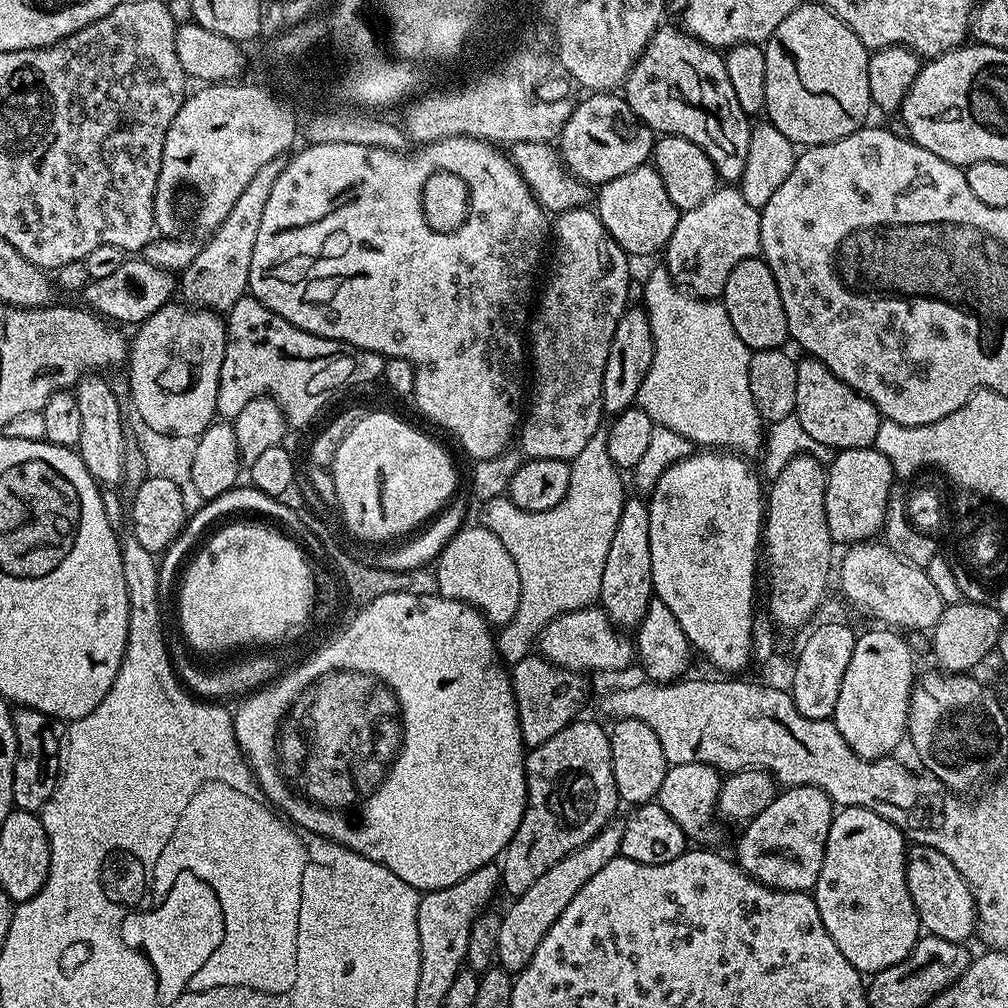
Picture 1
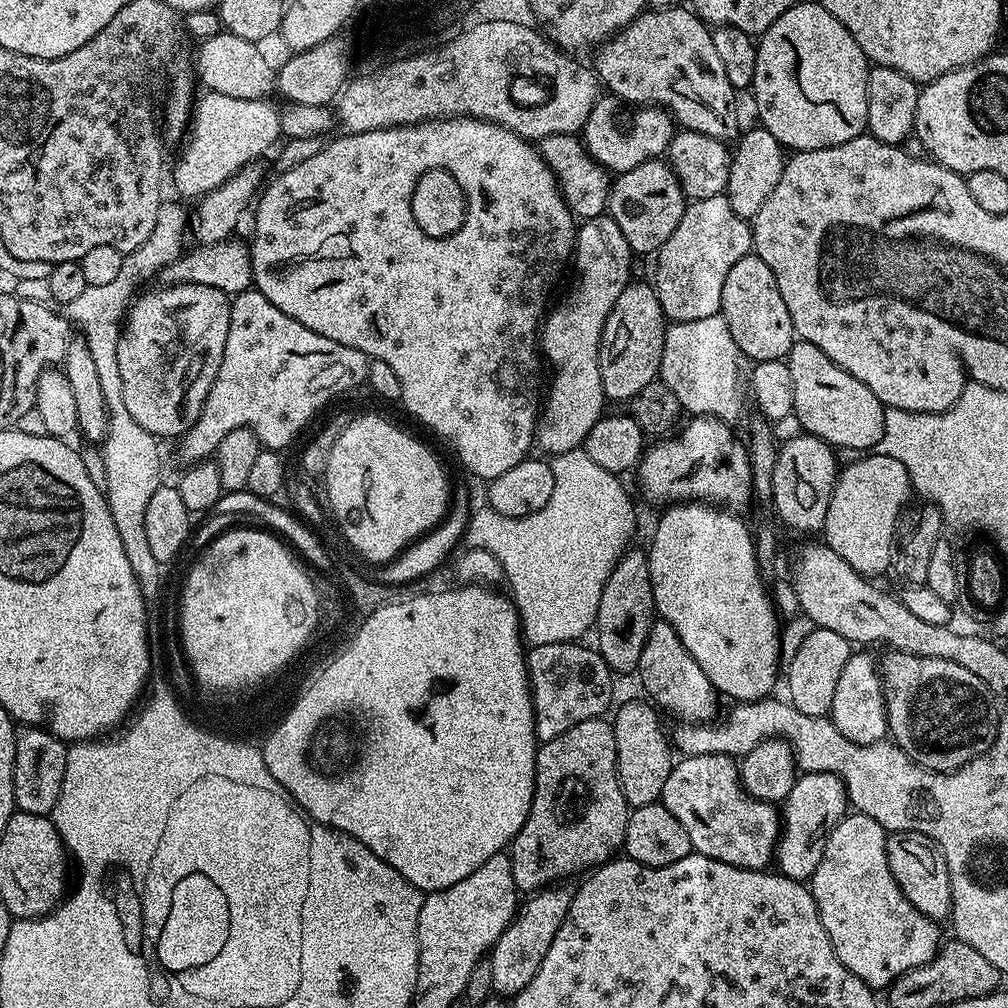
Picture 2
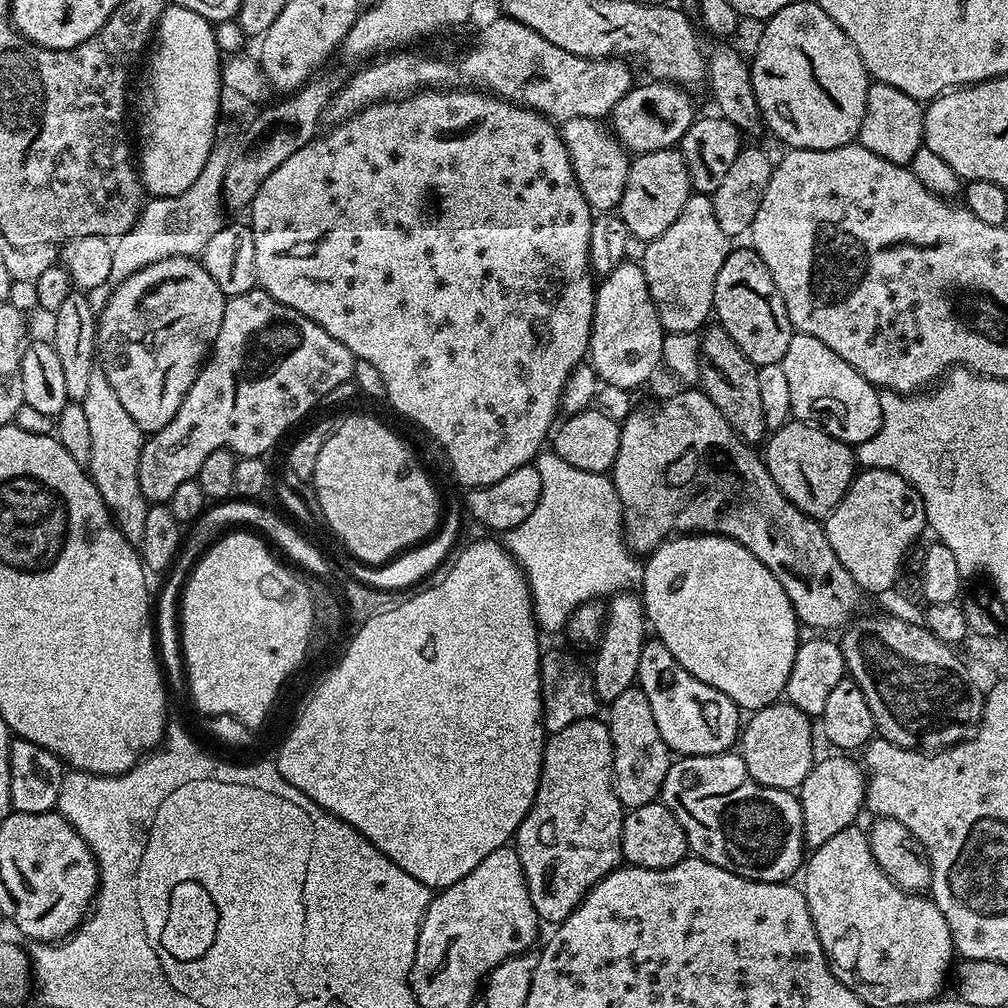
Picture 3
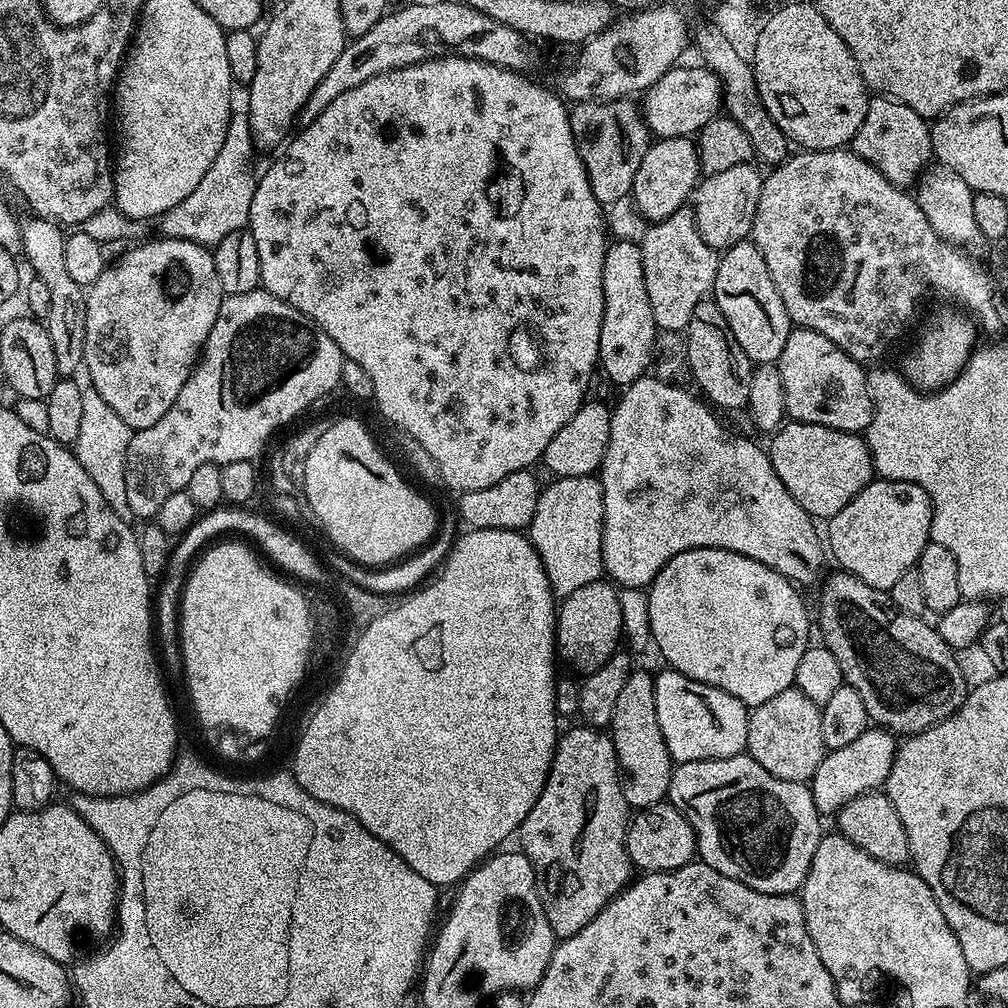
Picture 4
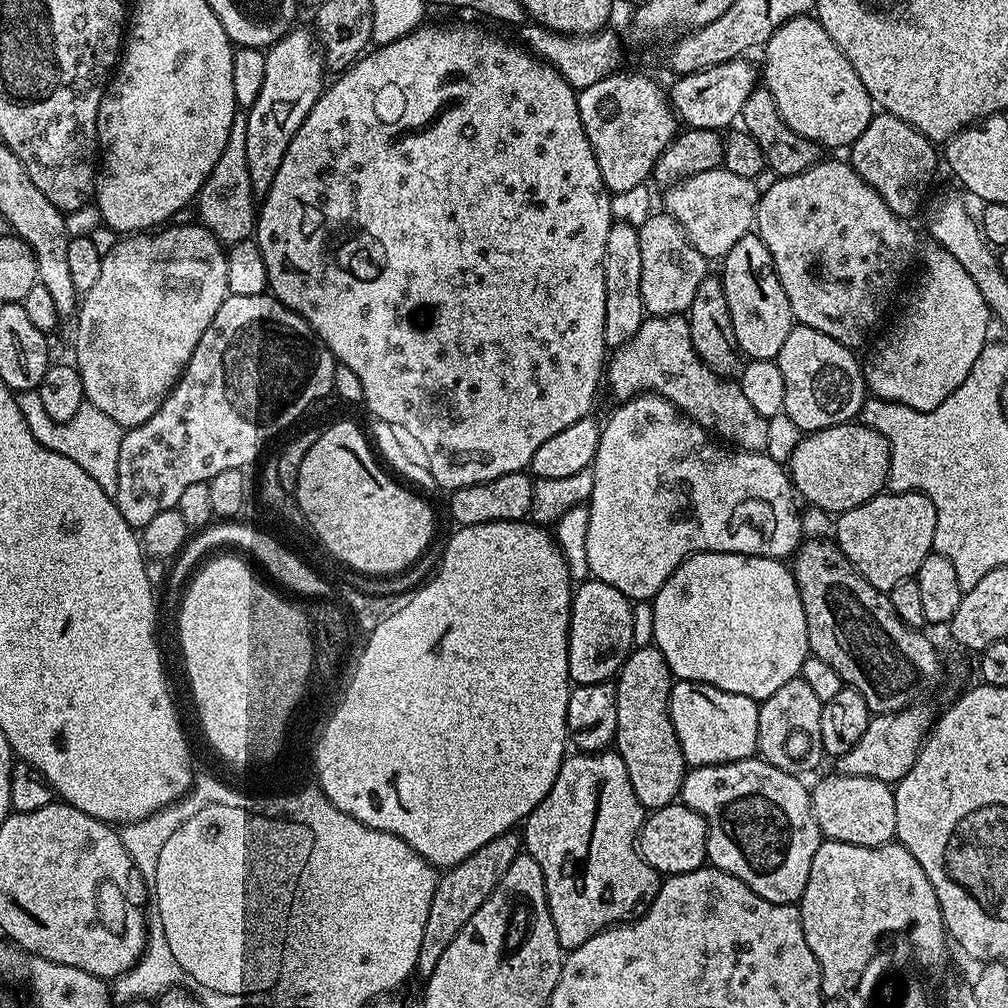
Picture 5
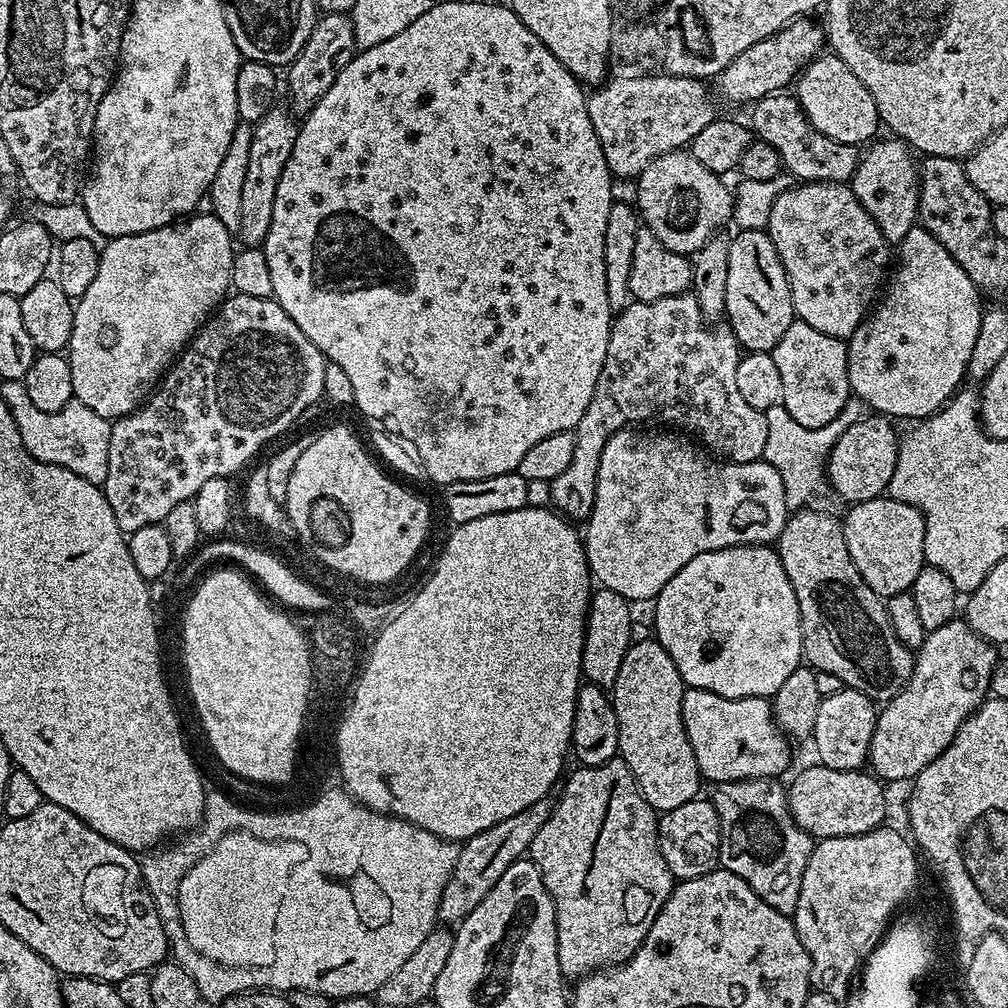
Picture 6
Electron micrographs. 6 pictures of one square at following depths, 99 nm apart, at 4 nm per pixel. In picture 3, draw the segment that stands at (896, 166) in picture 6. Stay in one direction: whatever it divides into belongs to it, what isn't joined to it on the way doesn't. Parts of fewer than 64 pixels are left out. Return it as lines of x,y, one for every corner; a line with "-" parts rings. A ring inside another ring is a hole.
869,83
859,144
870,150
870,154
878,154
878,158
908,166
914,154
924,146
924,110
925,105
921,101
910,98
910,94
902,94
902,90
894,90
894,86

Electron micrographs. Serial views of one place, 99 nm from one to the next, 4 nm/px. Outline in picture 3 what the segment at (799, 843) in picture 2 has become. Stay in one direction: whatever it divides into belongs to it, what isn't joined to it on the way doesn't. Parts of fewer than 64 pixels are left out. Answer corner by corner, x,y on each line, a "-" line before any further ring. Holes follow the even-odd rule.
832,754
836,756
828,756
817,759
812,765
810,774
806,774
806,778
800,783
798,795
800,797
800,805
802,806
802,818
804,819
804,843
809,849
815,850
821,848
823,844
830,838
834,838
834,834
838,834
838,830
846,830
853,827
857,823
856,815
859,814
860,808
865,807
864,789
866,787
866,773
859,763
856,764
851,760
848,754

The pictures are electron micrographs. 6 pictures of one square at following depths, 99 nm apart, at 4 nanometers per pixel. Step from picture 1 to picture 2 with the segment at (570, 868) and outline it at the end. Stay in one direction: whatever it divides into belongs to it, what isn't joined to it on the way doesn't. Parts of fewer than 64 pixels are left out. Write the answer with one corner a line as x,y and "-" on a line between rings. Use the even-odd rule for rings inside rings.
549,886
537,890
527,897
528,900
516,909
516,916
506,926
506,930
498,938
487,957
490,962
490,978
492,990
501,998
515,998
526,986
530,986
530,978
538,974
538,966
542,966
542,958
546,958
546,950
550,950
550,942
554,942
554,934
562,926
566,914
572,905
573,889

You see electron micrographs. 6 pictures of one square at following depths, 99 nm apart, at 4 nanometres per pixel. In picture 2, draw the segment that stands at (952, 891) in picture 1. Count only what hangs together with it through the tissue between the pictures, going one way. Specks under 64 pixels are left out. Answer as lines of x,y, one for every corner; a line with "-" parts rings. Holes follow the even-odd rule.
921,832
891,833
888,838
888,861
890,874
894,874
902,894
918,911
937,922
949,919
952,911
950,874
946,858
932,837

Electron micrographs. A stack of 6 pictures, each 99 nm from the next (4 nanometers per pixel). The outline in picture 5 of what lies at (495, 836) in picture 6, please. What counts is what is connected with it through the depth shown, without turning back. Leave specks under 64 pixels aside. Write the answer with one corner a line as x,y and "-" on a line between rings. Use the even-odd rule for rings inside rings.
505,834
486,842
486,846
482,846
482,850
474,850
474,854
470,854
470,858
447,869
437,879
434,898
430,898
430,914
426,918
422,946
418,946
415,979
418,978
420,982
426,982
430,978
430,974
434,974
434,966
438,966
438,958
442,958
446,946
450,946
450,942
458,934
458,930
462,930
462,926
466,926
466,922
470,922
470,918
474,918
474,910
478,910
478,906
482,906
482,902
486,902
486,898
490,898
490,894
494,890
494,886
498,886
502,874
506,874
506,870
510,870
510,862
514,862
514,858
521,855
521,852
521,837
516,834

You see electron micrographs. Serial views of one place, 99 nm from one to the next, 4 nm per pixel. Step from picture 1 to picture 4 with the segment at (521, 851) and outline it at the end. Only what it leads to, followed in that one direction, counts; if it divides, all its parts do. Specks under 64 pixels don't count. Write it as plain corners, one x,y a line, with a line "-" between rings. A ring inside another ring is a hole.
591,726
579,727
570,729
557,739
546,786
518,829
519,847
534,866
542,910
546,910
550,930
560,940
578,934
586,922
593,920
623,888
628,887
634,876
634,865
624,845
630,809
624,797
614,742
607,731

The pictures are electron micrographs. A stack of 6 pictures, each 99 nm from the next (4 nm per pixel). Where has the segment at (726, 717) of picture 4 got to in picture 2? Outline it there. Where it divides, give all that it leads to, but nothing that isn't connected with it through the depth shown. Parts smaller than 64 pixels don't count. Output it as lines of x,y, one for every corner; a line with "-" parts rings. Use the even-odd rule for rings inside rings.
653,619
650,634
646,638
646,646
642,646
642,658
638,669
640,684
645,688
647,699
657,709
669,712
680,722
706,724
717,719
716,700
718,693
710,678
702,674
702,666
690,658
690,654
682,646
682,638
665,620

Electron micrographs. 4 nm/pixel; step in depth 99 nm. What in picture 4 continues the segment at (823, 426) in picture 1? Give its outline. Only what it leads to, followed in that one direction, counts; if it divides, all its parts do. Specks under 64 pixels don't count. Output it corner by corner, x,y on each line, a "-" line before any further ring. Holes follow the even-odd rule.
793,327
791,334
786,338
786,346
782,346
782,354
778,361
778,367
782,374
782,386
786,390
786,413
793,421
801,424
821,424
834,430
857,434
863,433
870,426
870,422
872,421
872,399
868,393
868,377
865,369
862,367
861,361
851,360
841,348
834,346
834,342
830,342
830,338
826,338
809,328

